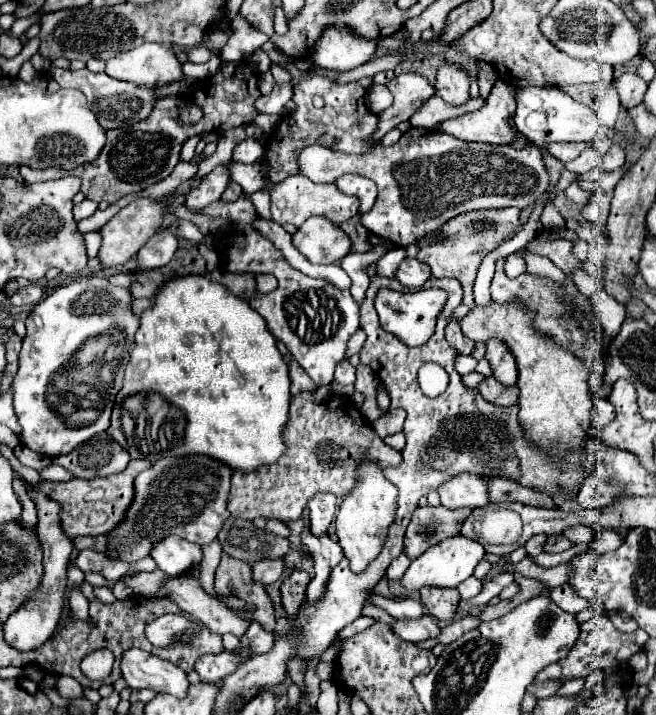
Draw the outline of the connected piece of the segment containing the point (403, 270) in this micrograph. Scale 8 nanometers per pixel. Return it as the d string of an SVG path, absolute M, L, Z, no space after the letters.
M404 258L398 272L396 272L396 278L406 286L406 288L420 288L428 278L430 278L430 268L428 264L416 260L416 258Z

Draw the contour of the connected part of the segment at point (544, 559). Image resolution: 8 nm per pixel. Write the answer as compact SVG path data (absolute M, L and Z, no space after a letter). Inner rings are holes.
M572 546L570 550L566 550L566 552L551 554L542 552L537 556L532 556L530 554L526 555L526 558L532 559L536 564L541 567L550 568L557 566L558 564L566 562L566 560L570 560L574 554L578 554L580 550L578 550L578 546Z

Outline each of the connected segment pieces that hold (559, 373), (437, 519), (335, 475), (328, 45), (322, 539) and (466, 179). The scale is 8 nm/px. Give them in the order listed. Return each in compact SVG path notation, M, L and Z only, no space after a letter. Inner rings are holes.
M490 302L488 306L476 304L460 324L470 340L486 342L498 338L514 352L518 366L516 386L520 388L518 420L524 428L524 438L542 448L550 448L556 458L584 448L584 440L590 438L588 428L592 412L586 366L572 356L572 352L564 352L564 348L556 348L552 340L536 336L536 332L532 332L532 312L524 312L520 302L506 302L502 306L496 302Z
M418 506L404 534L404 554L410 560L416 560L430 546L458 536L470 512L472 508L448 510L444 506Z
M304 392L292 398L290 420L284 428L284 454L270 466L260 466L254 472L234 472L228 512L236 518L254 520L258 516L274 520L298 520L308 500L316 492L332 492L338 498L348 496L356 482L356 468L362 454L368 454L382 468L396 468L402 460L398 450L382 442L374 428L364 422L362 414L332 414L328 404L314 404L314 392Z
M330 28L324 32L324 38L316 42L312 62L324 70L348 72L366 64L374 56L376 46L376 40L364 40L348 30L340 32L338 28Z
M304 528L302 544L306 544L306 548L310 548L310 552L314 554L314 572L316 574L308 584L306 598L316 600L324 592L324 584L330 576L330 568L334 568L336 562L340 562L340 558L344 554L342 554L342 548L336 542L332 542L328 534L314 536L310 528Z
M408 128L402 134L400 142L392 146L374 144L368 152L360 156L332 152L318 144L306 146L300 152L300 172L318 184L332 182L342 174L360 174L374 180L378 186L376 204L370 212L360 214L360 220L378 238L392 242L398 248L406 248L416 238L426 236L444 226L448 220L472 210L500 210L508 206L526 210L548 194L548 180L550 180L542 162L542 150L536 148L534 144L528 144L526 148L512 148L512 146L464 142L450 134L426 128Z

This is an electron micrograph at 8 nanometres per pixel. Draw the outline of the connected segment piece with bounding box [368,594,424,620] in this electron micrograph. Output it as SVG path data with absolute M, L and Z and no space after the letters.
M370 594L368 596L368 602L382 608L384 612L388 612L390 616L394 618L418 618L424 614L424 608L418 600L414 598L404 598L404 600L392 600L392 598L386 598L386 596L380 596L380 594Z

